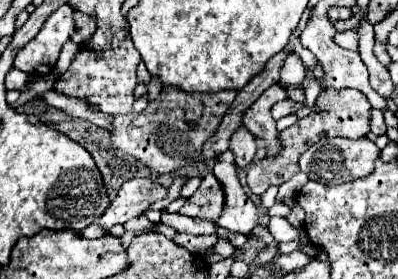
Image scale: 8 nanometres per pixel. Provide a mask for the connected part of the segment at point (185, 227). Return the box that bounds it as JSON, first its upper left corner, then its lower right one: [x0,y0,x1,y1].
[161,211,217,235]

